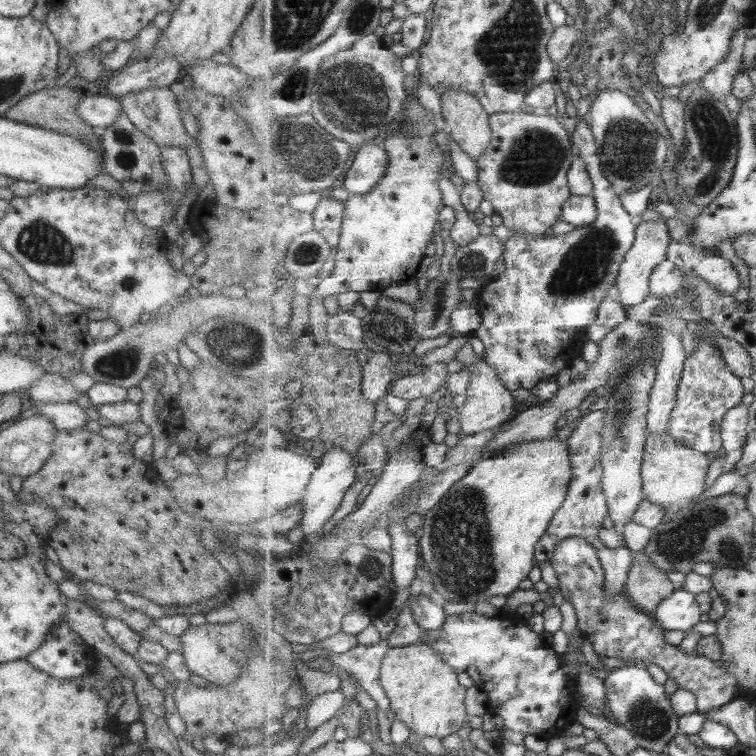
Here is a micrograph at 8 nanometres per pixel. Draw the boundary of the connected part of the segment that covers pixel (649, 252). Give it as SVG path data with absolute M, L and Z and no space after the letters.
M666 220L642 222L637 226L634 248L627 253L625 263L616 282L619 288L619 302L623 306L637 306L637 304L645 302L645 298L652 294L650 289L652 274L659 265L668 260L667 253L669 253L671 240L673 240Z

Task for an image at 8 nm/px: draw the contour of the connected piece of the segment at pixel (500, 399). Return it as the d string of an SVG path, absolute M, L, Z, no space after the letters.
M480 357L481 360L476 363L463 366L469 369L472 374L472 379L466 392L468 396L467 404L459 407L459 421L465 435L474 435L493 427L498 424L509 422L515 411L518 411L519 402L513 397L513 391L508 389L499 378L498 372L487 362Z

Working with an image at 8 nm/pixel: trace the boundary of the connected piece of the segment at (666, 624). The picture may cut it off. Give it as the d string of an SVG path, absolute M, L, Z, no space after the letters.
M679 589L659 604L653 615L666 630L681 630L687 634L701 620L703 612L697 595Z

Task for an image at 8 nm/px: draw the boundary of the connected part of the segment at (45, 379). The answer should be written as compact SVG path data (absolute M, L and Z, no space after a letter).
M44 373L28 388L27 393L32 401L71 403L82 394L67 378L57 373Z

